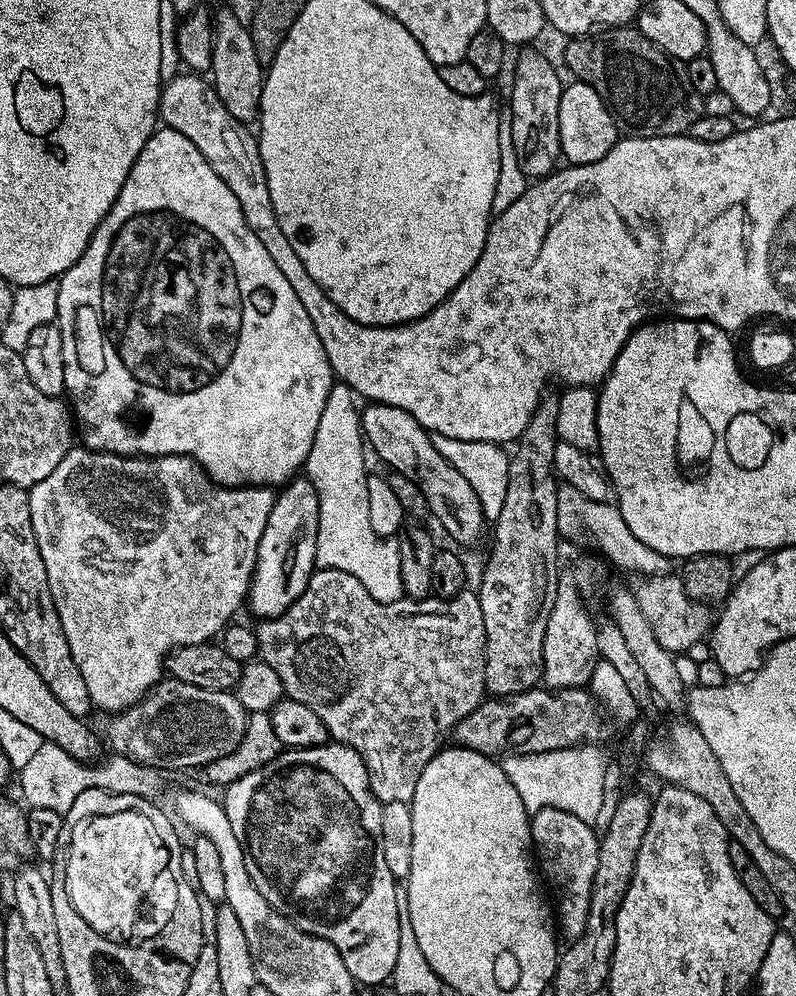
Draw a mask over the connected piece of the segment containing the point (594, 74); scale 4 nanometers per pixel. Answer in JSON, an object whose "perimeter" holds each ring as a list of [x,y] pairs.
{"perimeter":[[[621,26],[607,33],[608,48],[593,38],[572,38],[568,44],[568,68],[581,84],[591,84],[595,92],[606,93],[606,103],[621,125],[628,127],[633,136],[682,136],[691,133],[694,122],[705,115],[705,97],[699,96],[690,86],[687,71],[671,56],[667,56],[650,38],[642,35],[635,26]]]}

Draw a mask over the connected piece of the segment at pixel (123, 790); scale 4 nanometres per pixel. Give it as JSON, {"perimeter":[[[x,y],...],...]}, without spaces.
{"perimeter":[[[45,742],[40,745],[34,758],[27,763],[25,768],[18,772],[20,792],[29,800],[27,803],[31,807],[54,810],[61,814],[68,812],[70,806],[74,806],[78,794],[95,788],[114,794],[134,794],[144,800],[155,801],[157,799],[156,795],[164,788],[165,773],[161,769],[140,764],[128,756],[112,754],[109,757],[109,760],[85,762],[66,754],[62,746],[54,746]]]}

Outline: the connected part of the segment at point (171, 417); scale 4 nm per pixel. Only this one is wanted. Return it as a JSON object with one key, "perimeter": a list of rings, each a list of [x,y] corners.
{"perimeter":[[[161,127],[153,132],[152,137],[146,142],[146,146],[142,146],[142,154],[138,154],[114,206],[110,206],[110,210],[106,214],[106,218],[102,218],[98,230],[94,230],[82,258],[78,258],[78,262],[74,262],[74,266],[70,266],[70,270],[66,270],[63,276],[59,277],[59,282],[58,310],[56,311],[55,323],[60,325],[60,333],[62,334],[62,362],[66,370],[64,391],[69,397],[72,395],[70,408],[74,413],[75,423],[78,425],[79,439],[80,436],[84,439],[81,440],[83,447],[99,452],[113,452],[119,456],[191,456],[193,460],[200,463],[200,467],[208,473],[210,479],[218,484],[224,484],[228,488],[283,486],[303,469],[304,464],[308,461],[310,446],[314,446],[318,418],[322,418],[322,410],[326,407],[326,398],[330,398],[330,390],[334,383],[332,367],[326,358],[326,350],[322,350],[318,330],[314,330],[314,322],[310,322],[301,300],[298,299],[298,294],[294,294],[290,282],[286,282],[286,274],[282,274],[282,270],[278,270],[278,265],[275,264],[274,258],[270,258],[266,246],[262,246],[262,242],[258,242],[258,234],[254,234],[254,230],[250,230],[250,226],[246,226],[246,218],[242,214],[242,206],[238,206],[238,198],[234,198],[230,186],[226,186],[226,182],[222,182],[222,178],[218,178],[218,174],[214,174],[214,166],[210,166],[210,162],[206,162],[206,158],[202,158],[198,146],[194,146],[194,142],[190,142],[190,138],[178,134],[172,128]]]}

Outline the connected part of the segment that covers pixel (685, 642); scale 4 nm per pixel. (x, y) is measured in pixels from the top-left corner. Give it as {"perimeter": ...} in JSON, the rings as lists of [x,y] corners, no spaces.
{"perimeter":[[[665,574],[662,576],[645,576],[641,584],[634,588],[638,606],[646,614],[646,622],[654,632],[654,638],[665,650],[673,654],[684,654],[707,637],[714,625],[714,612],[707,604],[699,604],[686,594],[684,583],[679,575]]]}

